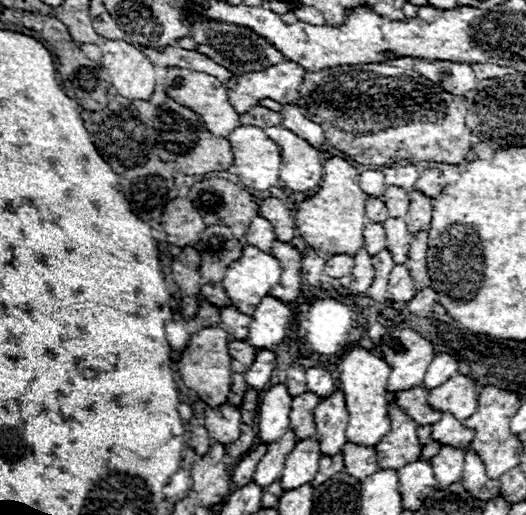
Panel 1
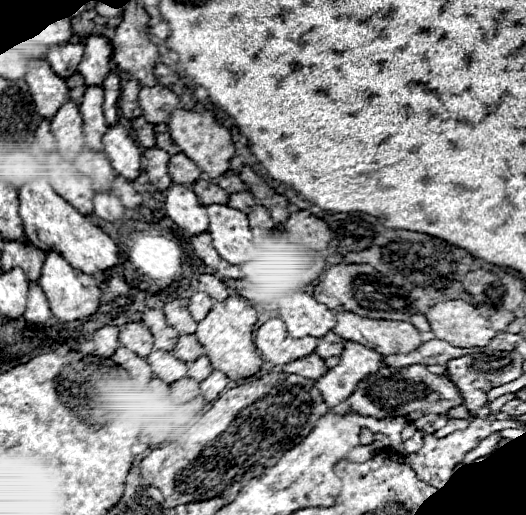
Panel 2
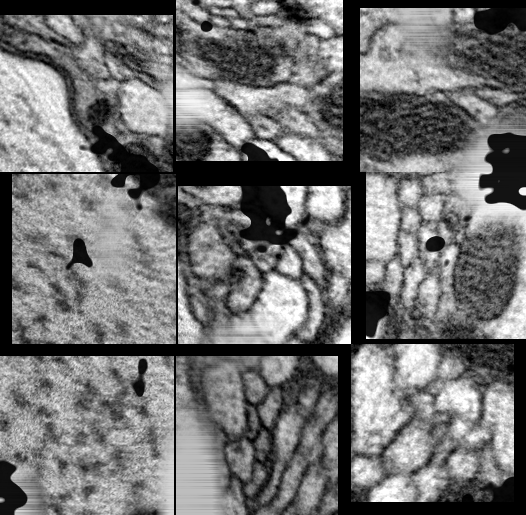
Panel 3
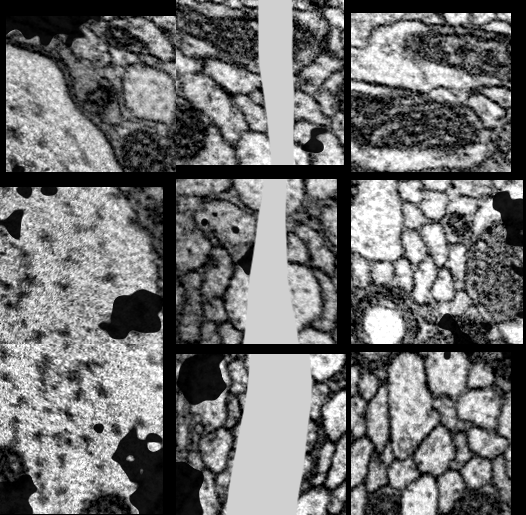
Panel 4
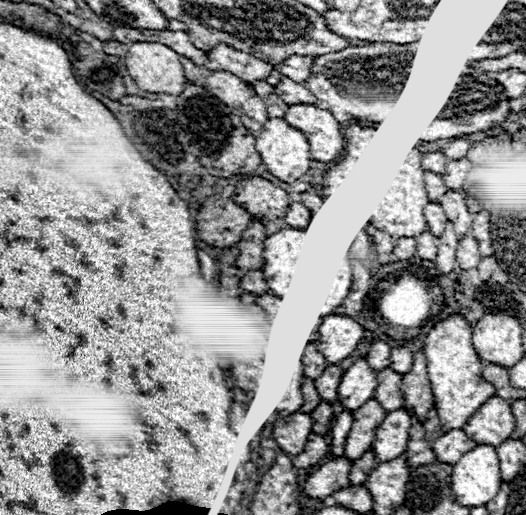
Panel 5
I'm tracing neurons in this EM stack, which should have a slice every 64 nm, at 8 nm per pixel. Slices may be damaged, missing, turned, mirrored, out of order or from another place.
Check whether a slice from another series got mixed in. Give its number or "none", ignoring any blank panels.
none

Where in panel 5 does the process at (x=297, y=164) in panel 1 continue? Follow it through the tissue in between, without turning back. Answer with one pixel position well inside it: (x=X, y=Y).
(x=321, y=128)

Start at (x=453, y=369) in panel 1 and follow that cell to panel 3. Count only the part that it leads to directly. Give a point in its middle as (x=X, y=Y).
(x=451, y=367)

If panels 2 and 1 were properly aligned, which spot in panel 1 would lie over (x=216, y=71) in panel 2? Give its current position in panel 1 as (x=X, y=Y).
(x=160, y=417)

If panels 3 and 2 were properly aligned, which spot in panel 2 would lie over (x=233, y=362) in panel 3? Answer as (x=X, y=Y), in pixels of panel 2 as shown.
(x=214, y=175)

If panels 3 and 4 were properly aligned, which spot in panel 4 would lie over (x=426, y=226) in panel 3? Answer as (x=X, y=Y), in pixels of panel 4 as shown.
(x=430, y=230)

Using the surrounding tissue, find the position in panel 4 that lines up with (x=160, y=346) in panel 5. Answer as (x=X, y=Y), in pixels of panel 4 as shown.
(x=111, y=359)

